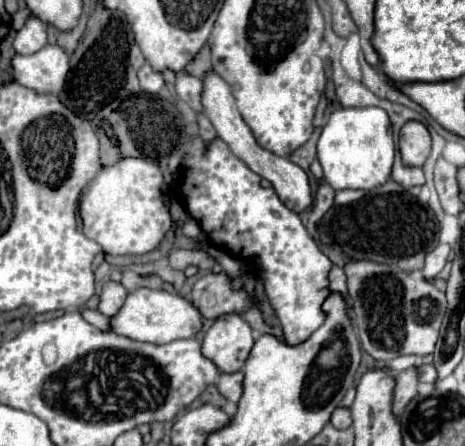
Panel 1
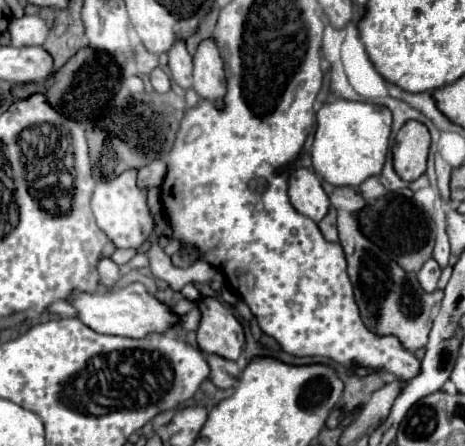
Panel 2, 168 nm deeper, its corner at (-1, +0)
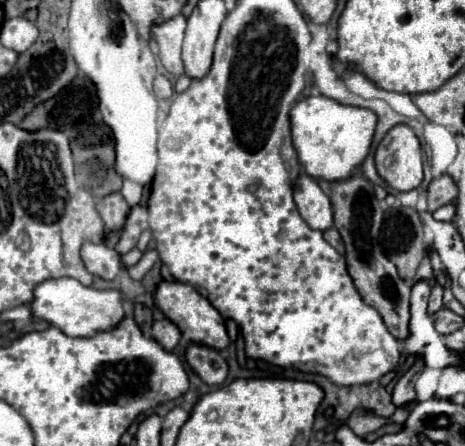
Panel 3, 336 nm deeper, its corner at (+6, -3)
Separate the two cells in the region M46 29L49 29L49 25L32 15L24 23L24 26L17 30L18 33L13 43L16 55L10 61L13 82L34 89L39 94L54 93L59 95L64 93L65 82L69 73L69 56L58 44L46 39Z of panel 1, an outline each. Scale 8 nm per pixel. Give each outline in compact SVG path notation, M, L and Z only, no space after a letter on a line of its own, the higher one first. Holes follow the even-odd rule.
M30 16L24 26L17 30L13 43L15 52L19 55L37 53L49 43L49 39L46 39L46 29L49 29L49 25L36 16Z
M54 42L47 43L37 53L19 55L10 61L13 82L34 89L39 94L64 93L69 73L69 56Z

